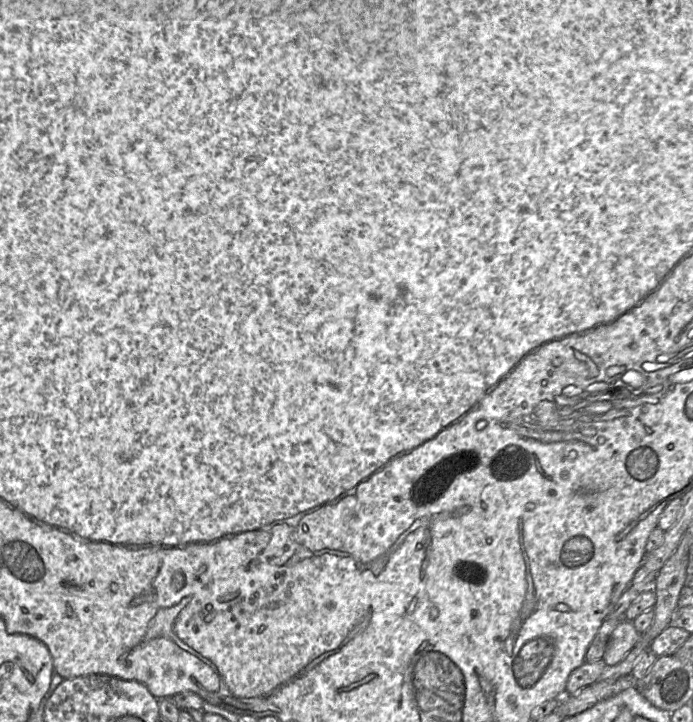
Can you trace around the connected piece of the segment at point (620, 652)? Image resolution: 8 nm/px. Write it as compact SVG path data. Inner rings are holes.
M622 619L613 630L603 655L606 665L616 665L635 646L640 639L640 633L634 627L632 621Z

